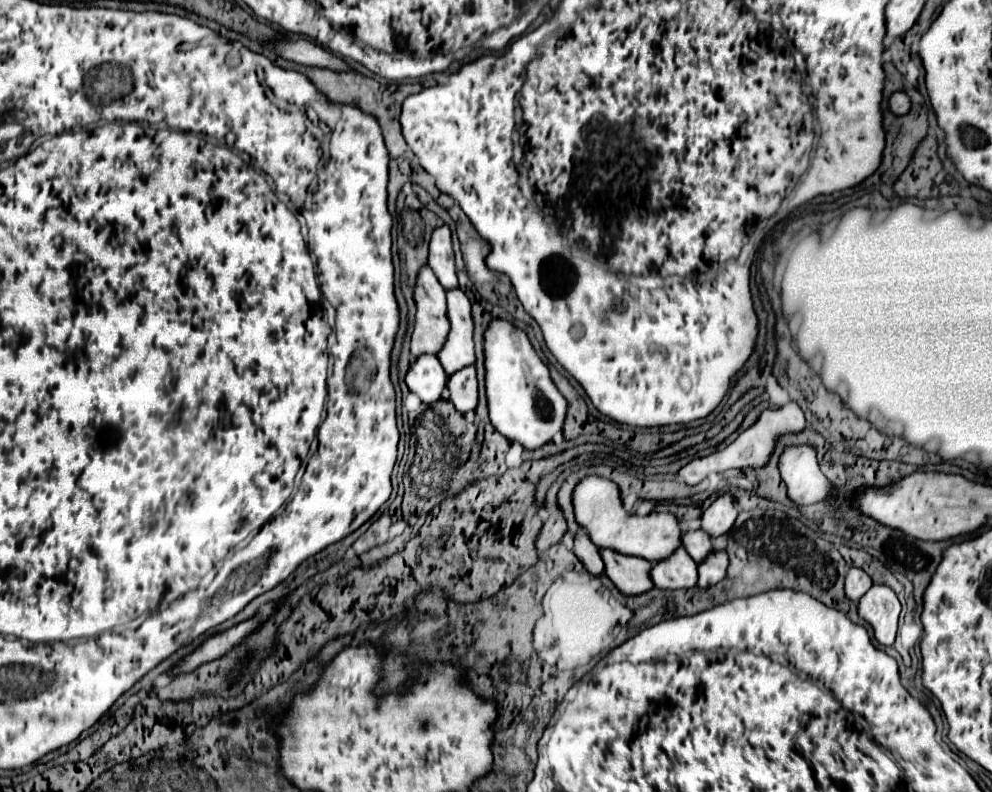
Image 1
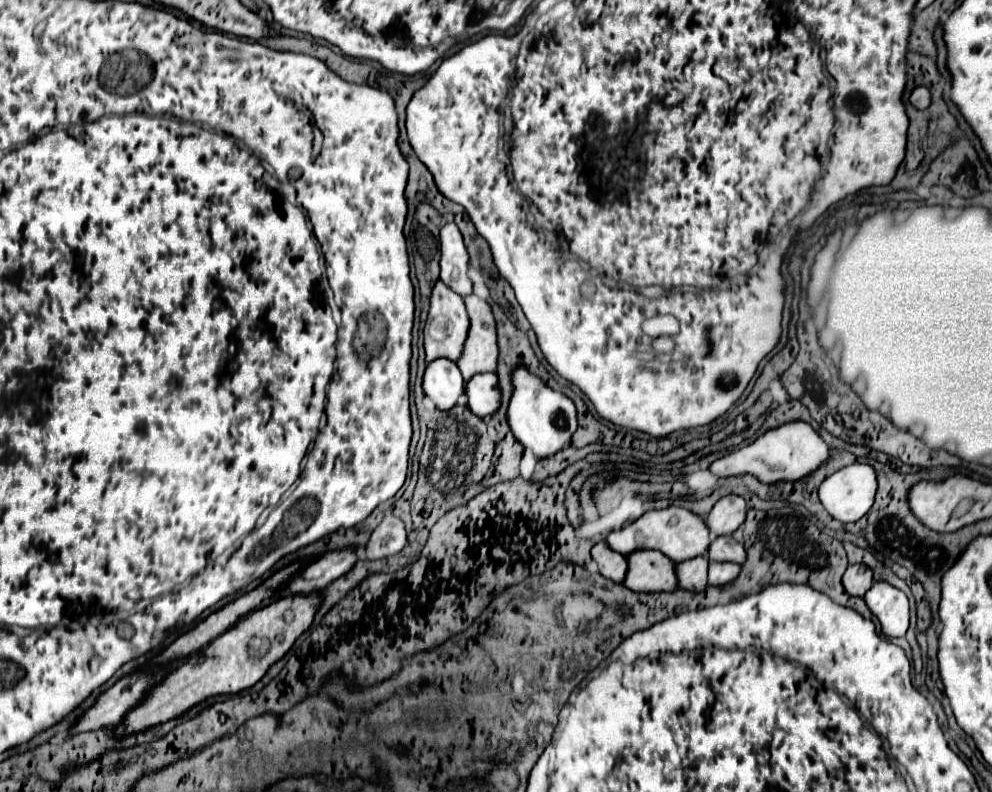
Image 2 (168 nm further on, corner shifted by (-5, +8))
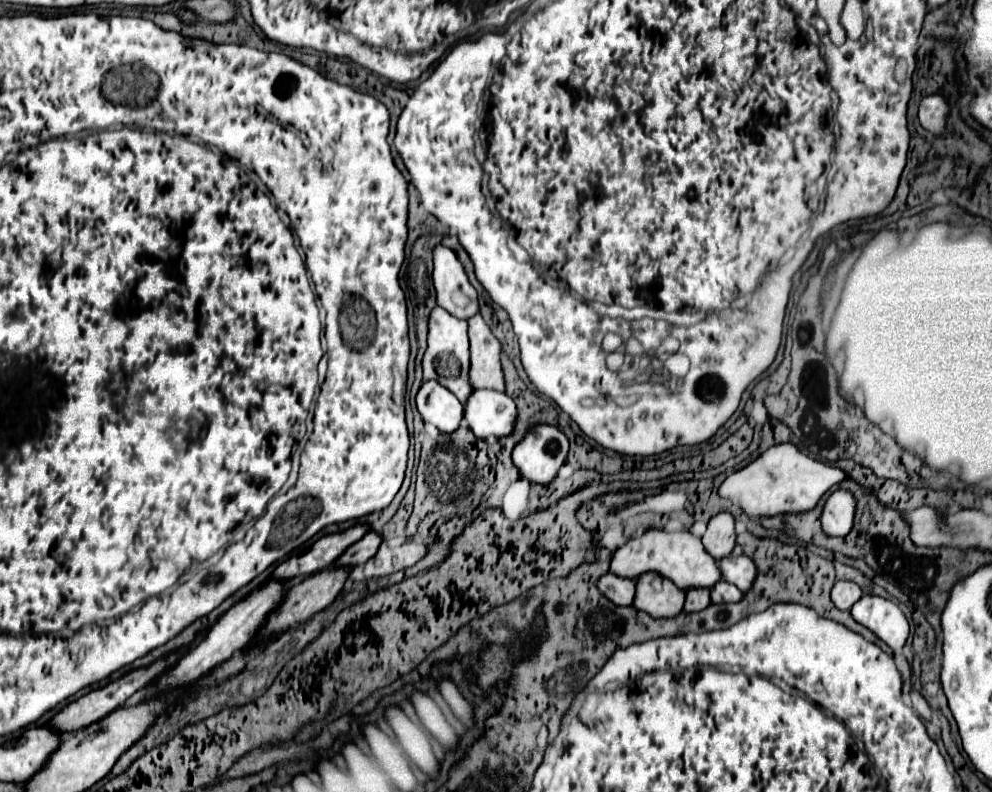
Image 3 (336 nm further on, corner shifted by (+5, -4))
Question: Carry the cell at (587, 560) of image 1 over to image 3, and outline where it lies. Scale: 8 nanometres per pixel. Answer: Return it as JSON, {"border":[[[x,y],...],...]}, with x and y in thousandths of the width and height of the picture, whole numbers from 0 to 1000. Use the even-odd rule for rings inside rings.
{"border":[[[609,723],[603,731],[603,744],[611,756],[615,756],[621,764],[637,764],[639,734],[635,734],[635,731],[627,731],[623,726]]]}

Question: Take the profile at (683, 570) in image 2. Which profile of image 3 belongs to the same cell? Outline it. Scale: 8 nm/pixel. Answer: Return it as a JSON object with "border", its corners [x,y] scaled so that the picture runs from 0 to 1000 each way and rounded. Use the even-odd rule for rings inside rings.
{"border":[[[698,741],[692,746],[692,759],[690,759],[690,771],[698,774],[698,771],[708,771],[710,766],[716,764],[716,746],[710,741]]]}

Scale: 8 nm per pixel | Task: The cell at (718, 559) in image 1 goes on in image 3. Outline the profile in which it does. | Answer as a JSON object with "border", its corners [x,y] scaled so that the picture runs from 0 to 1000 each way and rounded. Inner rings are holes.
{"border":[[[724,734],[716,744],[716,756],[718,756],[718,761],[742,761],[744,756],[748,756],[748,746],[744,741],[740,741],[738,736]]]}

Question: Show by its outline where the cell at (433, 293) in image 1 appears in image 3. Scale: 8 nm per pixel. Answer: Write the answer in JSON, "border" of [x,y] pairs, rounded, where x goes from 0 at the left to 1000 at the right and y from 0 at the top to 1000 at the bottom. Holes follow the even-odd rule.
{"border":[[[438,388],[433,395],[431,405],[431,438],[425,451],[425,466],[427,466],[427,481],[440,479],[444,481],[450,491],[454,491],[466,509],[474,499],[474,486],[472,486],[472,423],[470,423],[470,405],[460,403],[446,388]]]}

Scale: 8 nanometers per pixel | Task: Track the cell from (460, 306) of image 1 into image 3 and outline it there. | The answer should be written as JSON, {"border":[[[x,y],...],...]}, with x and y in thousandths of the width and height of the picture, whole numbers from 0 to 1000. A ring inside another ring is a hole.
{"border":[[[484,395],[472,403],[472,423],[474,423],[474,471],[472,471],[474,489],[508,494],[504,433],[496,423]]]}

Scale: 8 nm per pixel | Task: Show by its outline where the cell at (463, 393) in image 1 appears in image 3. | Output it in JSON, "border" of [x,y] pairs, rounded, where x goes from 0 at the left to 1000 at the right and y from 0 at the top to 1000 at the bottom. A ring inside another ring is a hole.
{"border":[[[480,491],[470,504],[468,527],[482,552],[508,552],[516,544],[520,529],[520,511],[518,506],[504,494],[494,491]]]}

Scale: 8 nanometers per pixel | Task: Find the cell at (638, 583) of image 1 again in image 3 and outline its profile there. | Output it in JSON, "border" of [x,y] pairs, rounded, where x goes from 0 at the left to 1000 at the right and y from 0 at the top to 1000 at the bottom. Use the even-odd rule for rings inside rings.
{"border":[[[649,723],[641,731],[639,766],[651,771],[653,777],[659,777],[661,782],[683,777],[688,771],[690,746],[683,744],[673,731],[667,731],[667,744],[661,746],[657,741],[657,734],[659,734],[659,723]]]}

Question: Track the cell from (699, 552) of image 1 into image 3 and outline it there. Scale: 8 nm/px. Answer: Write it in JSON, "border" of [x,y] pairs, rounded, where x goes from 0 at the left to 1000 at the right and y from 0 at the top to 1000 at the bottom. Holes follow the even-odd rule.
{"border":[[[734,701],[732,706],[724,708],[724,716],[728,721],[728,731],[742,739],[748,749],[756,744],[760,726],[762,726],[762,716],[758,711],[756,703],[752,701]]]}

